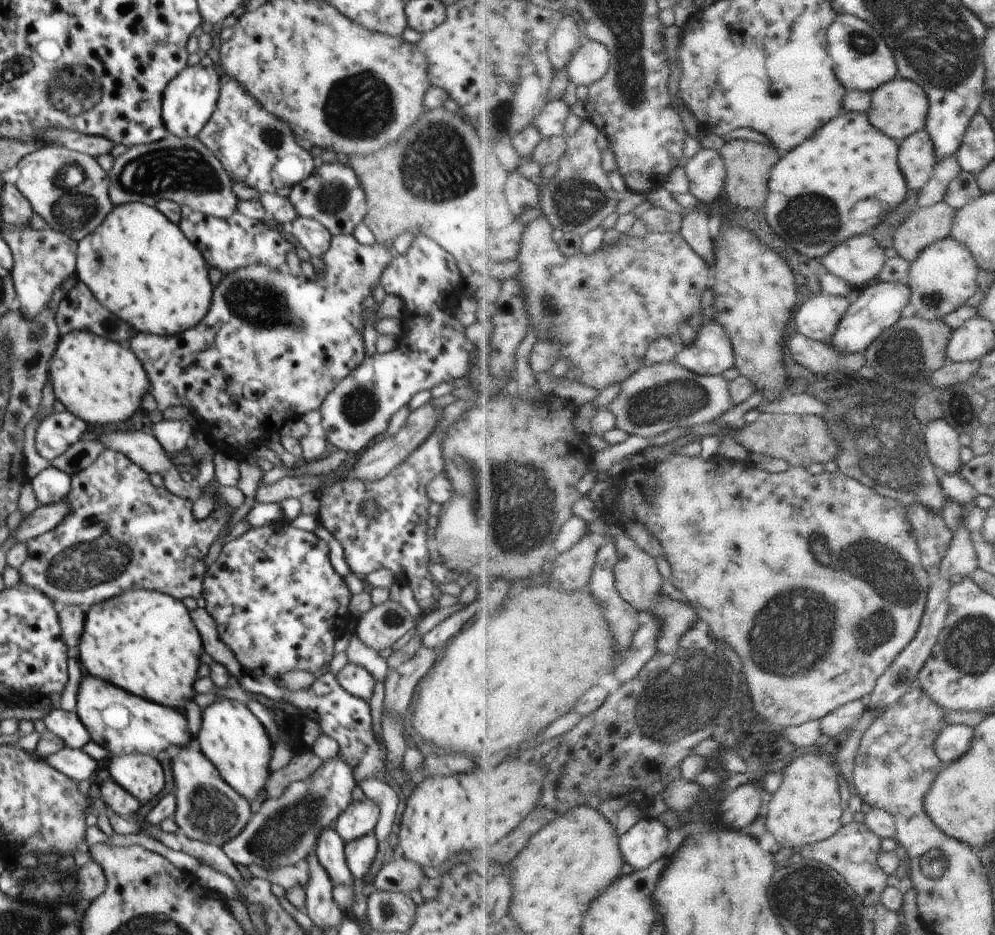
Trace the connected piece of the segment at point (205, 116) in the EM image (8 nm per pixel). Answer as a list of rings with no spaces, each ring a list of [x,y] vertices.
[[[199,63],[187,66],[168,83],[162,95],[162,120],[170,135],[178,138],[198,136],[216,110],[220,96],[220,77],[216,67],[204,67]]]

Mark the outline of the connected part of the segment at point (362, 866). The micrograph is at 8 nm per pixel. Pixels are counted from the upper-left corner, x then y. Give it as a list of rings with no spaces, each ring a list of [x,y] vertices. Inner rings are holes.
[[[374,832],[345,843],[346,864],[354,879],[366,876],[376,858],[376,852],[378,852],[378,838]]]

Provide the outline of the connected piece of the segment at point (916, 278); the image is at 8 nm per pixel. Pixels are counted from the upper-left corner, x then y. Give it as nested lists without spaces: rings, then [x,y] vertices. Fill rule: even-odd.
[[[951,235],[925,248],[924,254],[913,263],[907,279],[913,292],[911,304],[916,308],[916,317],[942,321],[945,316],[965,305],[978,290],[978,271],[979,265],[968,247],[959,240],[954,240]]]

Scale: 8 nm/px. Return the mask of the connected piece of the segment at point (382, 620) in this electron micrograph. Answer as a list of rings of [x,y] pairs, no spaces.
[[[388,599],[373,607],[360,616],[357,622],[356,634],[366,646],[380,651],[390,648],[412,628],[416,620],[406,606],[397,599]]]

